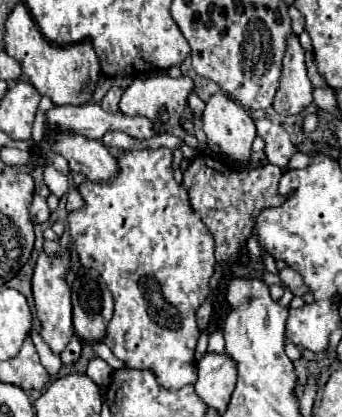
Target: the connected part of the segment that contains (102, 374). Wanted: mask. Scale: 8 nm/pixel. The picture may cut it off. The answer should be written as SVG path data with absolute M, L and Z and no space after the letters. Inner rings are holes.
M99 357L93 359L87 367L87 377L91 381L95 381L99 387L107 387L111 383L111 373L113 373L113 369Z

